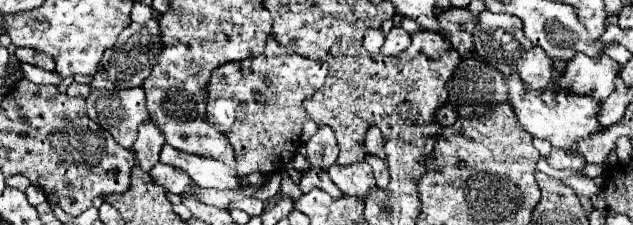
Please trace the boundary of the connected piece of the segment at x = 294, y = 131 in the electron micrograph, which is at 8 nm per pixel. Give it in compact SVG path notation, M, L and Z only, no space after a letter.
M272 36L266 40L266 48L256 58L246 58L240 62L228 62L222 66L218 76L218 68L212 72L212 78L206 86L208 98L206 98L206 122L216 126L232 144L236 152L236 172L240 176L248 176L252 172L260 174L276 174L282 170L282 166L288 166L292 158L298 152L302 126L308 120L302 102L304 98L312 96L326 78L328 66L326 62L312 62L302 56L298 56L292 50L284 50L276 44Z

